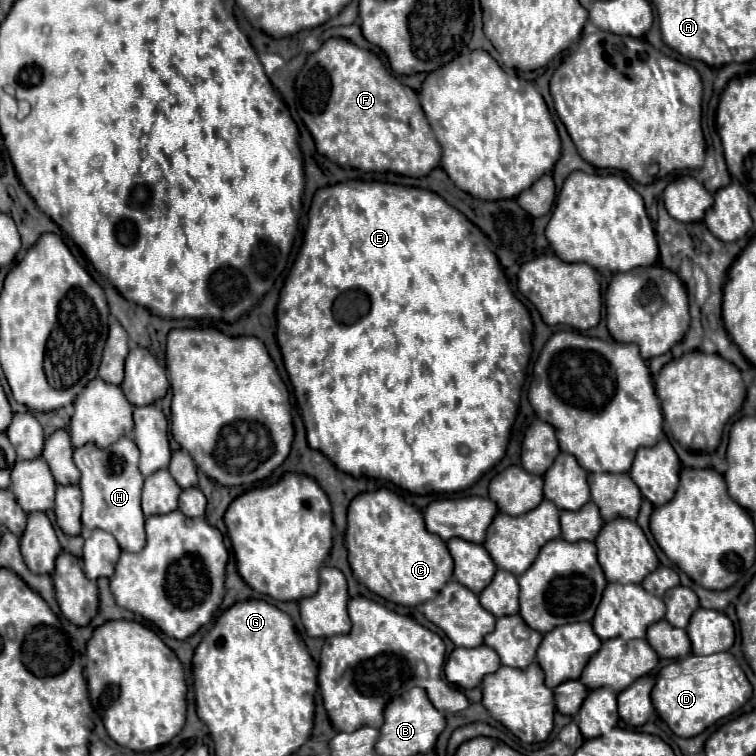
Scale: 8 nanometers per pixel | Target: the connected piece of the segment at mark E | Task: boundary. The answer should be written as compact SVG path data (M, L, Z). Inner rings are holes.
M343 181L315 193L303 247L281 289L277 305L277 343L285 359L295 399L305 397L299 407L307 417L311 415L313 421L313 425L307 425L309 445L327 455L335 467L347 475L357 479L387 479L417 495L455 493L477 483L481 475L505 455L511 425L519 407L525 369L531 357L533 321L527 307L513 295L513 291L509 295L509 283L497 255L481 239L477 241L471 231L477 231L477 227L463 213L427 189L409 189L381 181Z

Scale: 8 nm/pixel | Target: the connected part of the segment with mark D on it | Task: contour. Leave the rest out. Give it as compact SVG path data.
M717 653L717 655L707 655L707 657L699 657L699 655L689 655L683 659L677 659L673 663L669 663L667 667L663 667L657 675L657 683L653 687L653 705L657 709L657 713L661 715L661 719L671 727L671 731L679 737L695 737L699 733L703 733L707 727L711 727L713 723L717 723L719 719L739 711L749 699L751 699L751 685L743 673L743 669L739 667L739 663L735 661L735 657L731 653Z

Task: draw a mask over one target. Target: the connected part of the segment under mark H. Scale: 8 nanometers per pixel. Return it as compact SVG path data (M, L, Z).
M121 437L109 447L93 447L93 443L87 443L75 449L75 465L81 471L83 527L111 533L123 551L141 551L145 547L145 517L141 511L143 475L137 461L139 451L129 437Z

